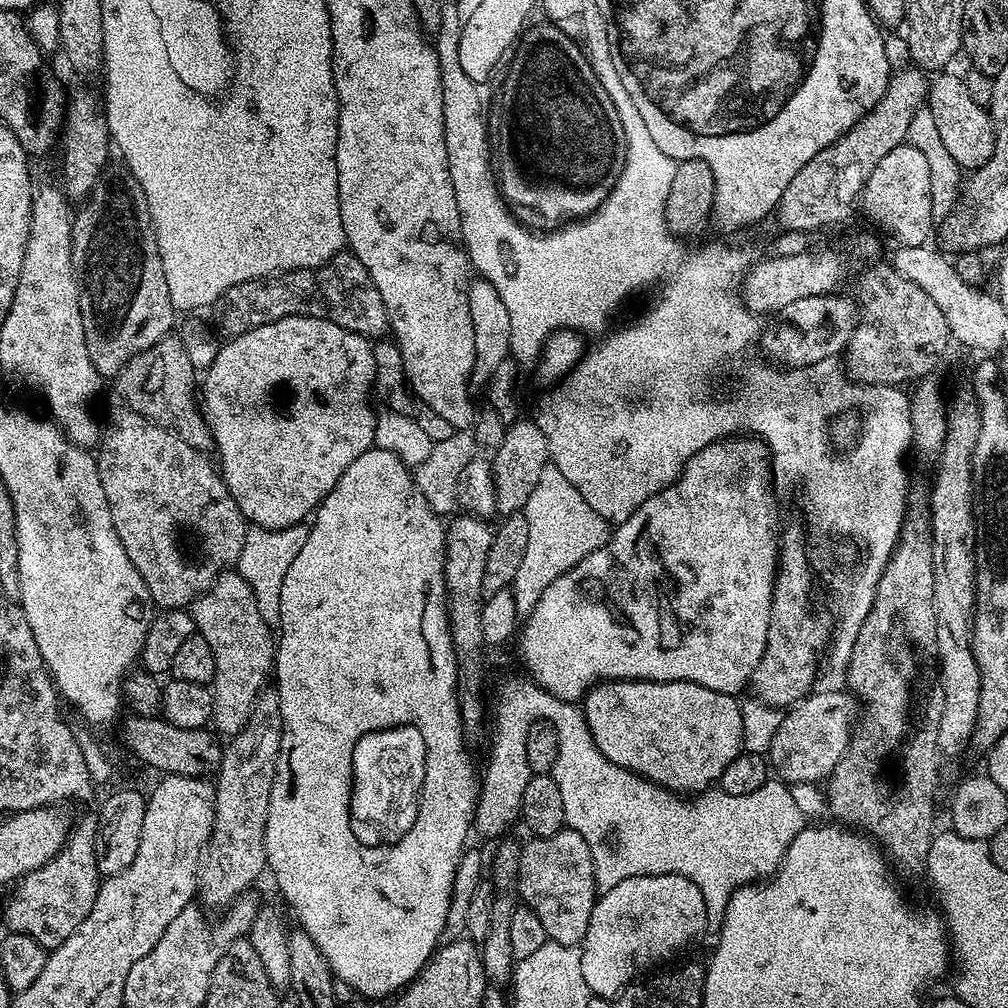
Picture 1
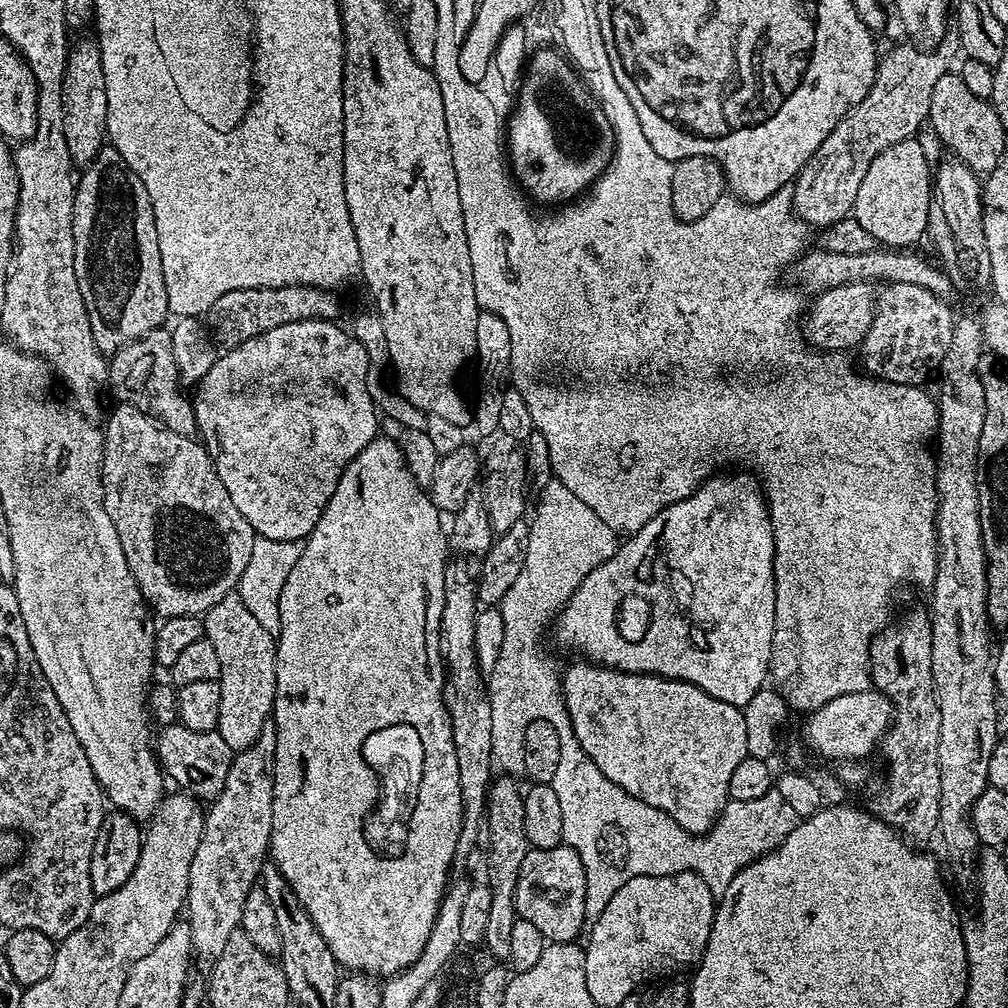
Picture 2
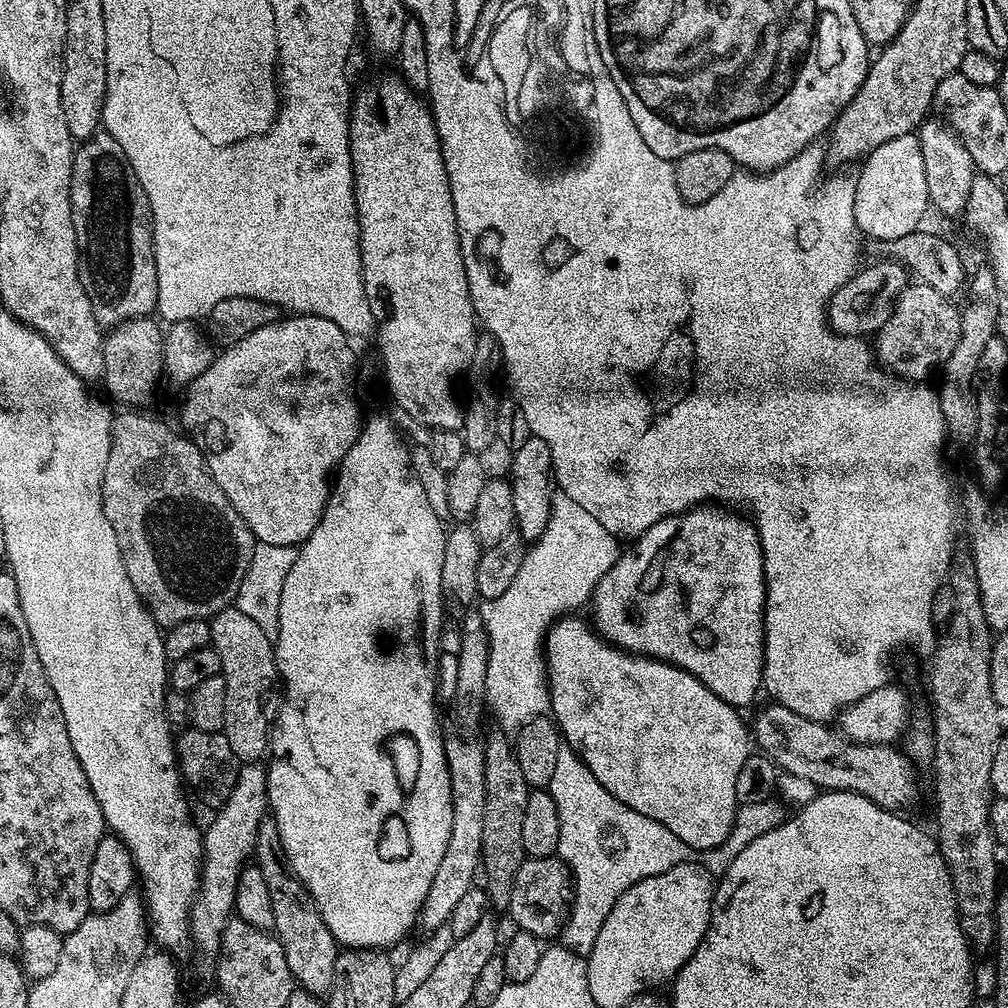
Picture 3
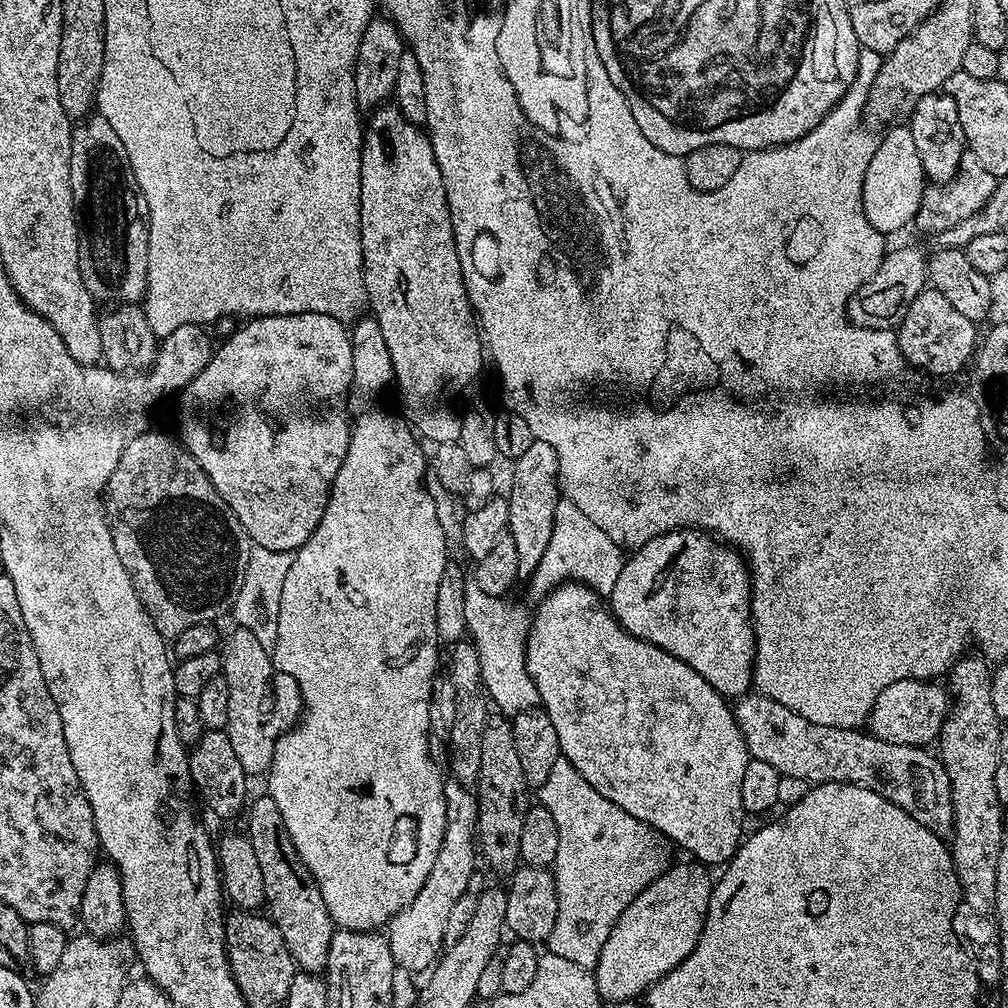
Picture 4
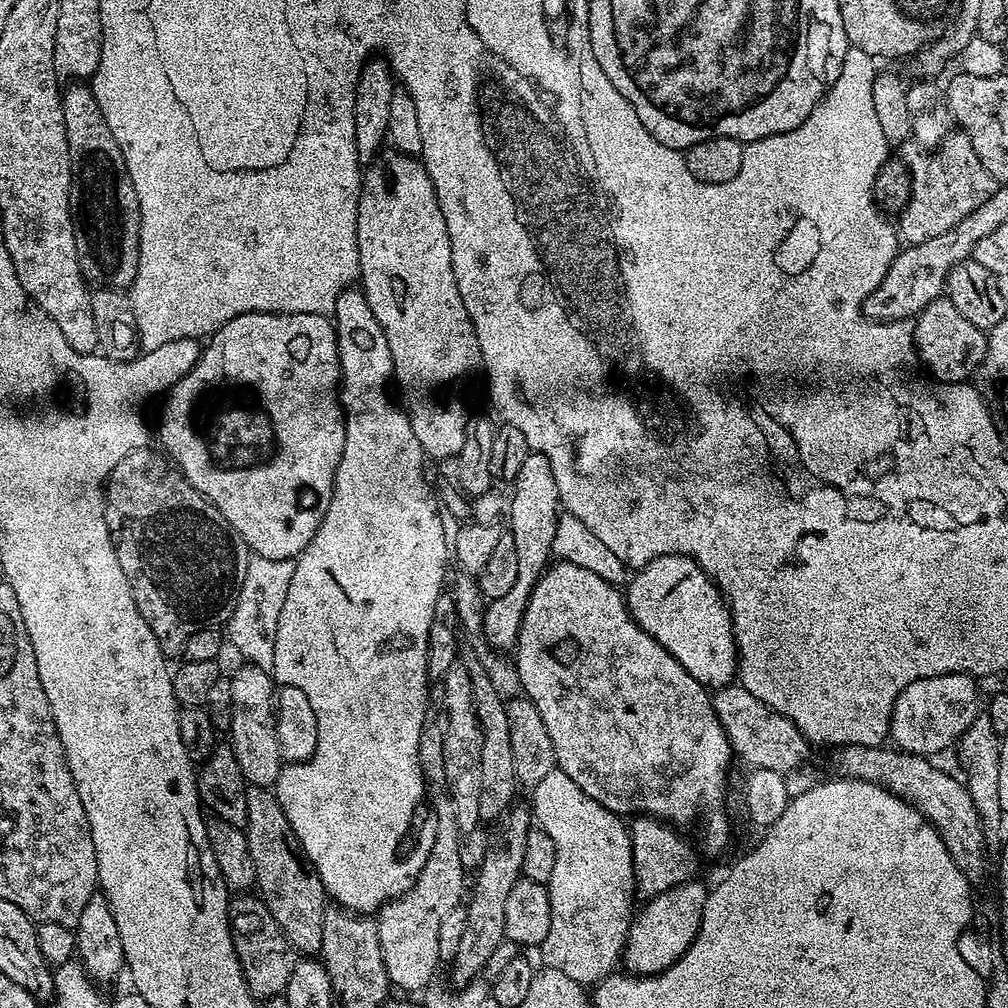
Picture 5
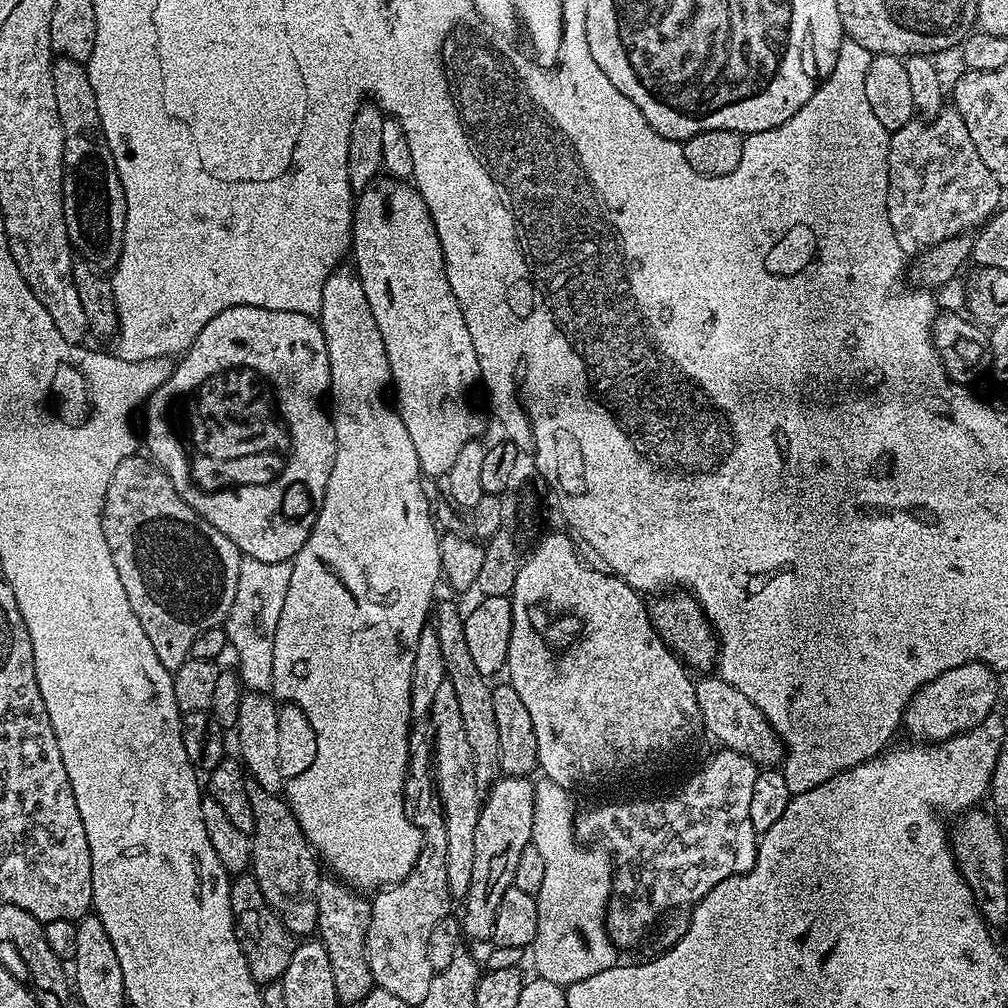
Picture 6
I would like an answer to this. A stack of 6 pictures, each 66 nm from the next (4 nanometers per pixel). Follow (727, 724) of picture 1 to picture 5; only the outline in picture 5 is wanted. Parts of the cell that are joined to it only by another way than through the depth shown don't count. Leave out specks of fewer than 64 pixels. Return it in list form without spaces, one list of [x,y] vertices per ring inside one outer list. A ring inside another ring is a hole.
[[[556,562],[540,577],[530,594],[529,604],[526,606],[525,616],[521,620],[520,632],[514,645],[516,660],[514,667],[520,679],[523,695],[534,702],[538,714],[542,714],[542,723],[546,725],[546,734],[550,734],[550,742],[554,744],[554,758],[556,767],[563,770],[590,798],[594,798],[611,812],[625,814],[647,814],[659,818],[661,821],[671,821],[673,825],[692,824],[696,819],[704,823],[704,833],[700,836],[699,847],[716,856],[728,848],[732,840],[732,828],[728,825],[728,816],[723,812],[724,795],[728,792],[728,767],[734,761],[732,746],[722,730],[722,722],[718,722],[718,714],[712,709],[712,697],[709,689],[697,682],[657,640],[650,638],[646,630],[634,622],[628,609],[625,593],[615,584],[604,581],[598,575],[579,564]]]

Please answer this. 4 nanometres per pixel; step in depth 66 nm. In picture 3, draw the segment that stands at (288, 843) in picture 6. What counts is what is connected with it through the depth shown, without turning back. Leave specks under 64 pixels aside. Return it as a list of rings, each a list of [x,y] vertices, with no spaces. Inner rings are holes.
[[[265,819],[260,827],[260,837],[256,839],[255,855],[266,878],[266,887],[270,889],[270,906],[274,906],[274,932],[286,954],[286,966],[290,966],[293,981],[305,988],[310,994],[324,998],[329,995],[332,983],[335,982],[335,960],[338,945],[334,934],[322,922],[322,914],[304,883],[296,877],[284,858],[282,838],[278,834],[275,820]]]

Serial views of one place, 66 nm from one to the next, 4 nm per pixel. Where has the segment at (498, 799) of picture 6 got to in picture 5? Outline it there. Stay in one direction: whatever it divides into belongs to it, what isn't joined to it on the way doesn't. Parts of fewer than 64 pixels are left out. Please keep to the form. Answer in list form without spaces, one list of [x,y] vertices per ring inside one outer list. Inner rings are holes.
[[[513,806],[503,817],[500,828],[500,840],[496,840],[488,848],[484,861],[480,864],[480,873],[476,876],[476,885],[471,885],[470,895],[466,900],[466,931],[458,941],[458,954],[450,962],[453,985],[463,986],[477,979],[483,973],[486,962],[490,962],[490,954],[498,950],[503,942],[506,926],[506,897],[510,890],[521,879],[522,854],[526,846],[526,834],[534,817],[527,807]]]

